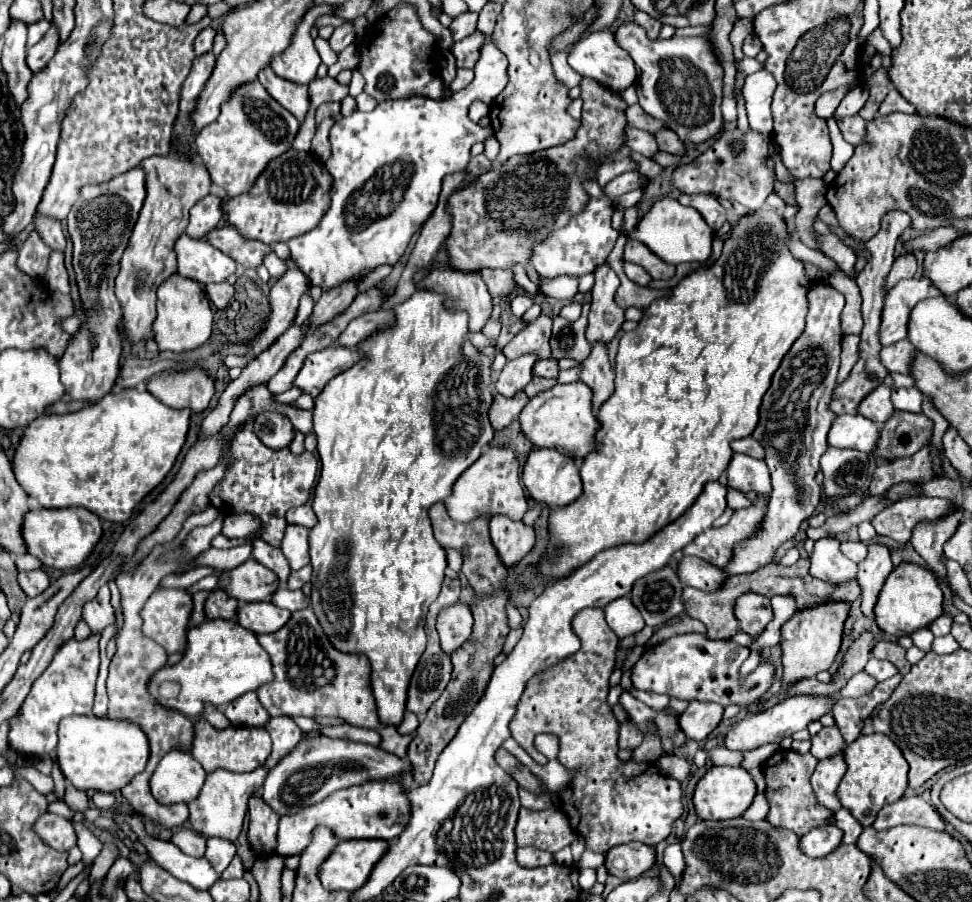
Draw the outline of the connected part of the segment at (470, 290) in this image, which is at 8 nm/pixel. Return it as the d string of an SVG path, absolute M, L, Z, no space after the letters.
M438 252L436 268L416 288L418 290L432 290L436 294L442 294L446 298L444 306L448 310L452 310L452 312L466 312L468 314L468 330L470 332L480 332L484 328L484 324L488 322L490 314L492 314L492 296L488 294L486 284L482 282L480 274L478 272L462 274L462 272L448 270L446 268L446 254L444 252Z

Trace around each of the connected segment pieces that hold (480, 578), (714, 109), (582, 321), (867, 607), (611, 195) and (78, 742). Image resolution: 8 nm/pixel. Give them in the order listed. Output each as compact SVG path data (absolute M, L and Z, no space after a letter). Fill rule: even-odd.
M438 502L430 508L430 520L434 528L436 540L444 548L456 548L464 556L462 572L468 578L468 584L474 590L474 600L470 604L472 616L474 616L474 626L472 626L472 636L452 654L452 680L448 688L442 692L442 696L432 704L428 710L426 718L420 722L416 728L416 734L408 746L408 760L414 768L414 782L416 786L428 784L432 778L434 764L440 756L440 752L448 746L448 742L456 736L460 724L468 716L468 712L480 702L480 696L484 696L484 688L488 686L488 680L492 678L494 672L494 658L502 652L502 646L506 642L506 636L510 632L506 624L506 614L504 606L508 602L508 592L506 592L506 568L502 568L494 546L490 544L490 534L488 534L488 522L474 520L468 524L460 524L448 518L444 504Z
M624 22L614 32L616 42L624 48L638 68L638 104L646 114L666 122L682 142L706 142L716 136L724 124L720 114L722 102L722 66L706 38L678 38L650 42L646 30L636 22Z
M582 304L582 316L576 322L568 322L560 316L554 318L552 326L552 338L550 338L550 348L552 348L552 358L572 358L576 362L582 362L590 354L590 344L584 338L584 330L588 324L588 310L590 304Z
M870 544L866 560L858 566L858 584L862 588L862 612L866 616L874 616L874 602L892 568L894 566L888 548L884 544Z
M622 174L616 176L614 180L610 180L602 188L604 194L606 194L604 198L592 198L590 196L586 200L584 208L576 216L572 216L568 226L552 230L544 240L540 240L532 246L532 256L530 256L532 268L544 278L554 278L554 276L560 276L560 274L584 276L584 274L594 272L596 266L606 262L608 254L612 252L612 248L618 240L618 232L610 224L610 218L612 218L612 212L614 212L612 200L630 192L630 190L642 188L642 184L644 184L642 180L622 180Z
M68 716L60 722L56 758L66 780L78 790L94 792L118 792L136 774L140 774L150 756L148 738L132 720L118 720L108 716Z

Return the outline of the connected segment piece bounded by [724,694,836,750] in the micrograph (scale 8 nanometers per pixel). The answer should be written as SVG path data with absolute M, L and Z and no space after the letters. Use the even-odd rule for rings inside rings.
M790 696L782 702L778 702L776 706L768 708L766 712L760 714L750 714L744 720L740 720L728 734L724 740L724 746L728 750L752 750L756 746L762 746L766 742L780 742L786 736L792 736L798 730L808 728L810 722L820 720L824 714L832 712L832 704L836 704L834 698L828 696Z

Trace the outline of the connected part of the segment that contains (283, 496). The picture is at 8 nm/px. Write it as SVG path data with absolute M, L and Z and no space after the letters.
M242 430L234 436L230 446L232 462L226 468L224 480L220 480L214 490L210 492L210 504L222 512L224 516L232 514L252 514L262 524L260 530L252 536L252 540L264 540L274 548L282 546L286 520L284 514L288 508L302 506L310 500L310 494L316 484L316 470L318 462L312 452L302 452L300 456L292 454L290 448L270 450L266 448L252 430Z

